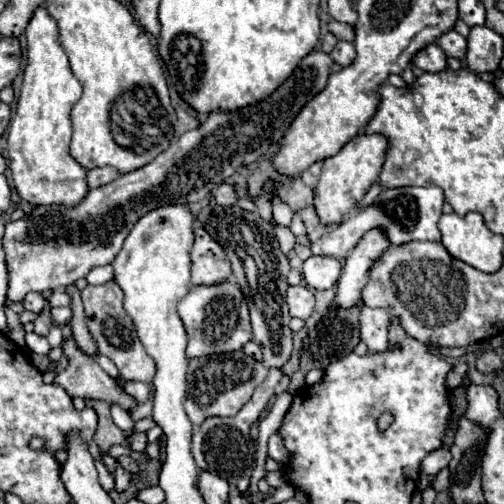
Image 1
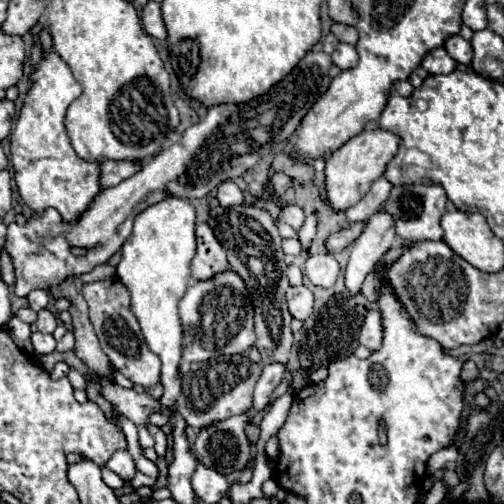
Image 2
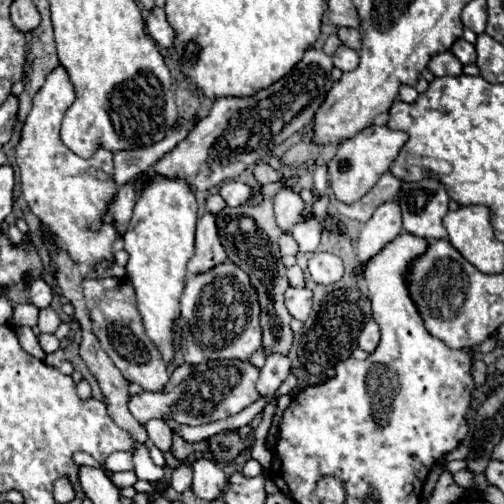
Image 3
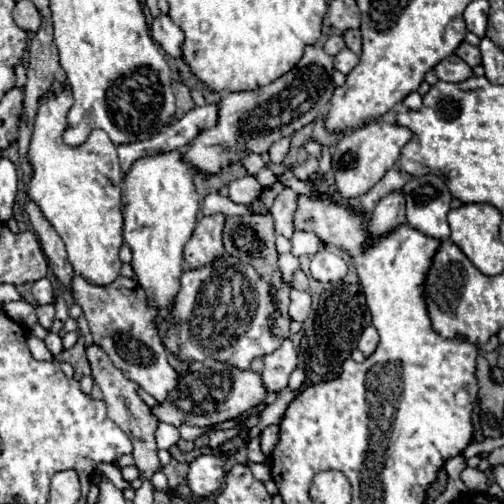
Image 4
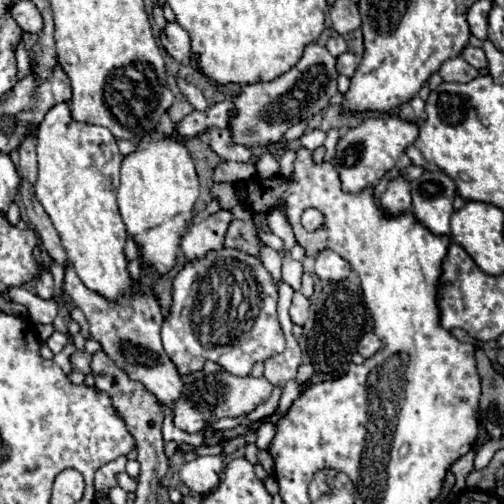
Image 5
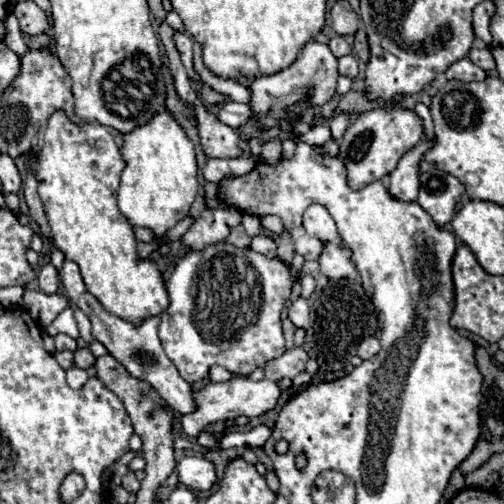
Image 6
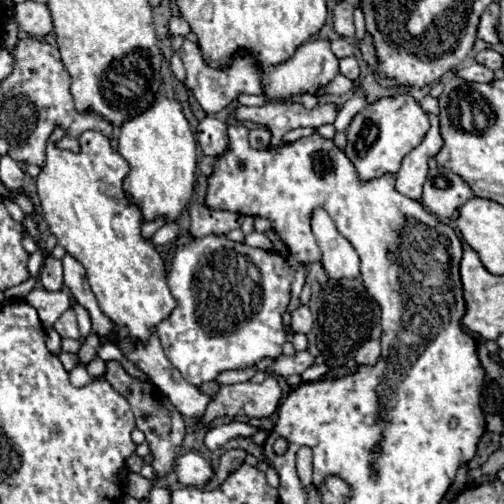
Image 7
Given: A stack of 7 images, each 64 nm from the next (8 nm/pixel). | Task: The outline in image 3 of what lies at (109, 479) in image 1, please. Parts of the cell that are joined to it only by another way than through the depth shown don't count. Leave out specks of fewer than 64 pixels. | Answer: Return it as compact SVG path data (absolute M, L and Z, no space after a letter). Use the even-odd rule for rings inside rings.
M134 471L113 472L109 479L113 484L116 484L117 488L133 486L138 480Z

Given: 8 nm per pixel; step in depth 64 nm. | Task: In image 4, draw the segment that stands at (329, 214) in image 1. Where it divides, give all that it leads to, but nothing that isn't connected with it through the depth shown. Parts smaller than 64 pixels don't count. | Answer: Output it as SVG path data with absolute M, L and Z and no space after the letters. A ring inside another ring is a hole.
M380 120L368 122L362 128L346 134L338 144L332 156L332 172L336 178L336 190L344 200L354 200L366 194L384 174L390 170L400 158L400 150L404 144L412 140L412 132L408 128L396 128L396 124L386 124Z

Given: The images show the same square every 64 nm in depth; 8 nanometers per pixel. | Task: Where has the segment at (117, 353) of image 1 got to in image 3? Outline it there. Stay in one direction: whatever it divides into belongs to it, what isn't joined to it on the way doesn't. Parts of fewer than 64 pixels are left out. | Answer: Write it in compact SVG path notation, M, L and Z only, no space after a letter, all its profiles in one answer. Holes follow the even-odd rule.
M104 278L104 280L84 280L84 300L90 310L92 330L100 340L102 350L110 356L116 368L124 374L128 382L136 382L142 390L160 392L162 386L170 380L170 370L166 368L160 352L148 340L140 314L136 312L136 292L128 280Z

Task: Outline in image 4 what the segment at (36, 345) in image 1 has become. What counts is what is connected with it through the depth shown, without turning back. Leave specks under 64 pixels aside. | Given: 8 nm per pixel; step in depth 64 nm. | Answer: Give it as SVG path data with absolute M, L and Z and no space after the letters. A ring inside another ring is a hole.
M48 332L46 338L44 338L44 344L46 344L46 348L48 348L52 354L62 352L62 338L60 338L56 332Z

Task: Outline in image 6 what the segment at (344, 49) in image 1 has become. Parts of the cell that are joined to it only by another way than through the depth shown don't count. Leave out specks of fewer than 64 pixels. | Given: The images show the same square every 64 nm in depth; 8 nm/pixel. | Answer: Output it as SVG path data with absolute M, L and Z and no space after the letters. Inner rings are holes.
M348 54L348 56L342 56L340 60L338 60L338 72L342 74L342 76L348 76L348 78L356 78L358 76L358 62L356 62L356 58L352 56L352 54Z

